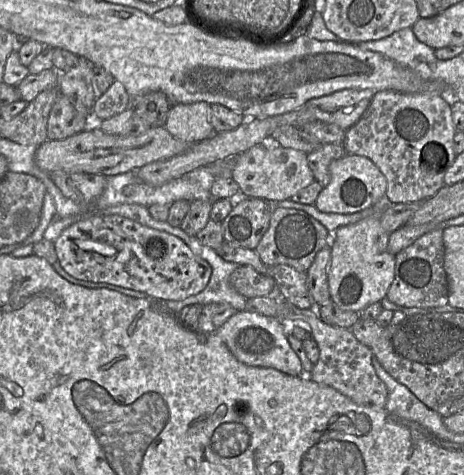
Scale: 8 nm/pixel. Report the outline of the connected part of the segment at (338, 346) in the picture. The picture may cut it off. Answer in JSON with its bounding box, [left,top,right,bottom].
[277,297,388,408]

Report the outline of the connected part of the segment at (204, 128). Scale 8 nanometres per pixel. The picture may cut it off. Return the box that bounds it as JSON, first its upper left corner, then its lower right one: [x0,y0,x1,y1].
[164,102,214,144]

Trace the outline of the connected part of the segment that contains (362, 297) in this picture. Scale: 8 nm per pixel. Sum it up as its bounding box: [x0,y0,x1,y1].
[328,196,395,311]

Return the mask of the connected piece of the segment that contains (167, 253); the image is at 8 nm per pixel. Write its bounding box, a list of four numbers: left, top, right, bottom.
[54,214,212,301]

